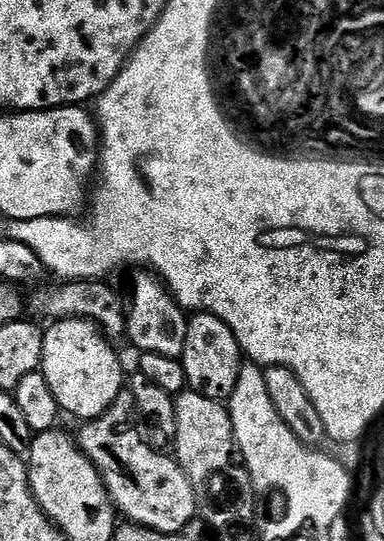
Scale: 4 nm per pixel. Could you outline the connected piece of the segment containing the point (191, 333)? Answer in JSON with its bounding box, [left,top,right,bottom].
[181,312,241,402]

